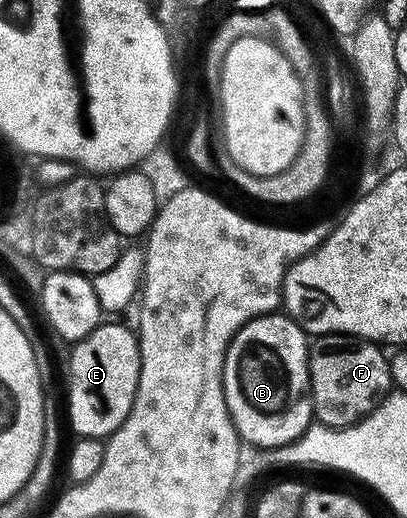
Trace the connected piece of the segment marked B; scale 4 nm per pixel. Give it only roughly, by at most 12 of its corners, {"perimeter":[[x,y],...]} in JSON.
{"perimeter":[[253,318],[223,359],[243,442],[292,444],[314,417],[306,330]]}

